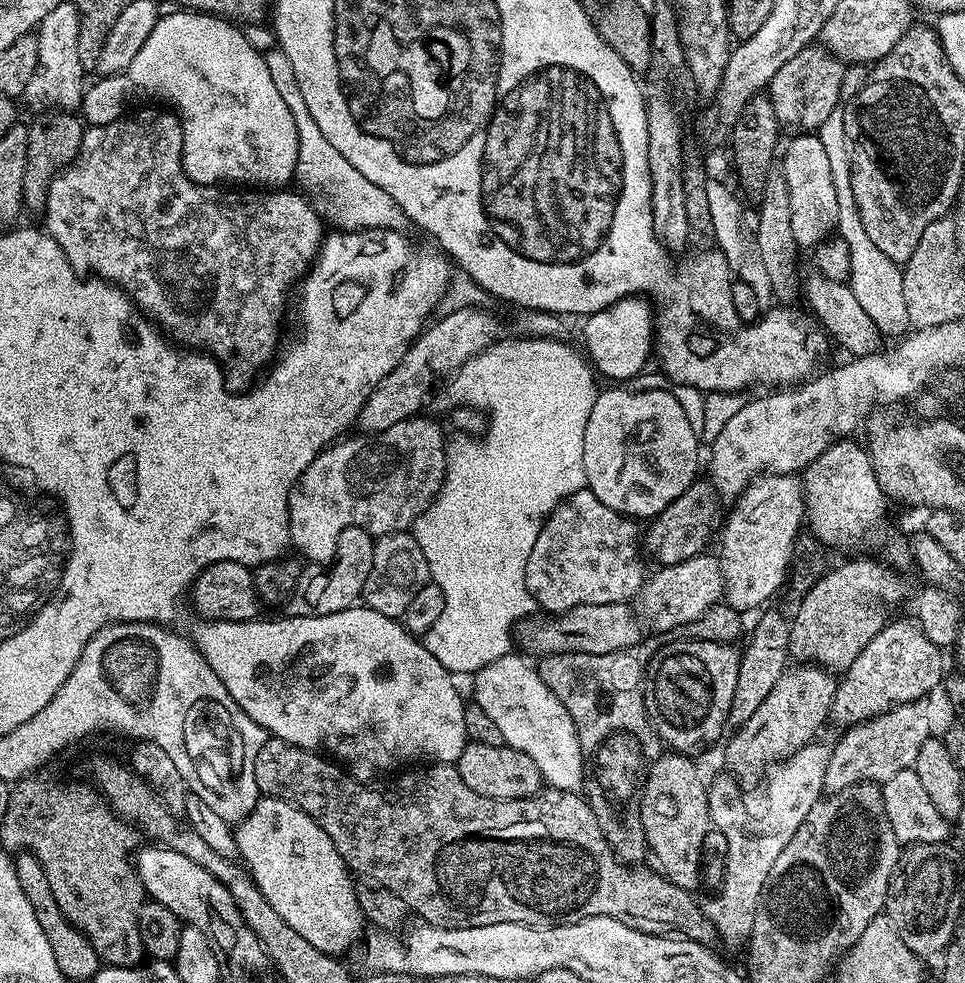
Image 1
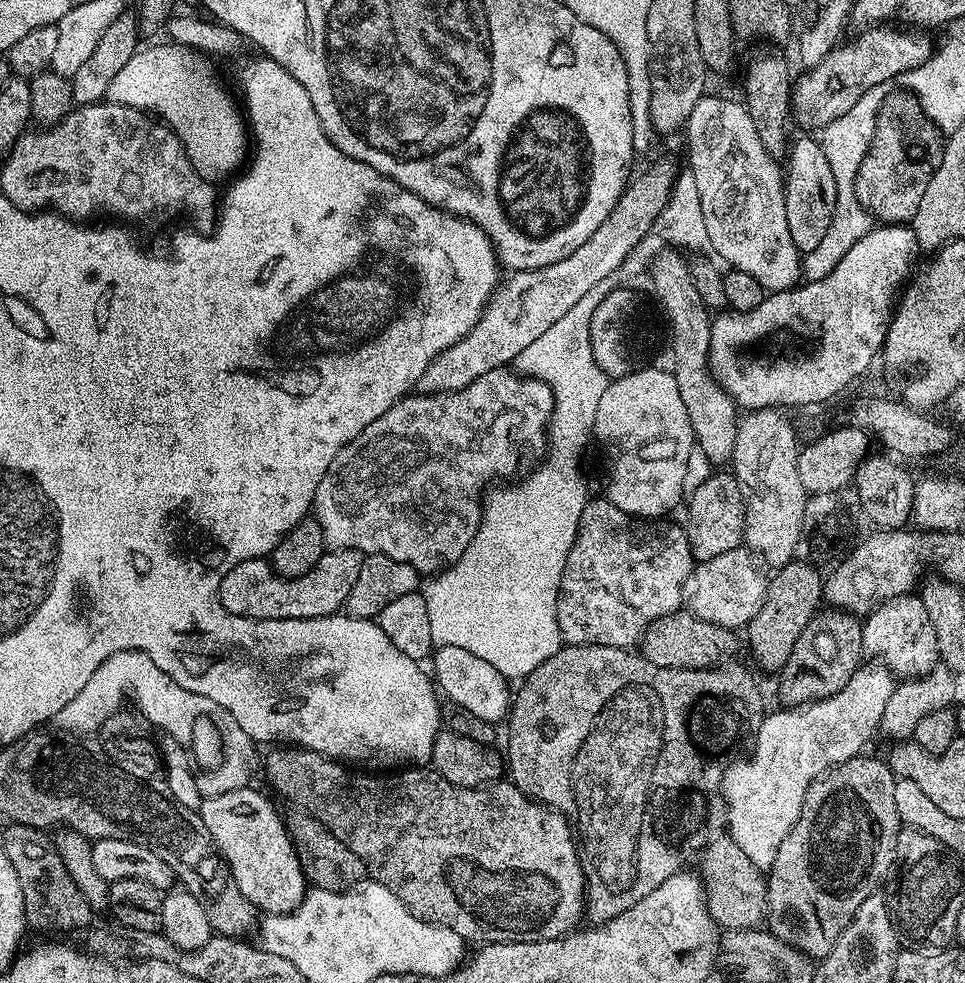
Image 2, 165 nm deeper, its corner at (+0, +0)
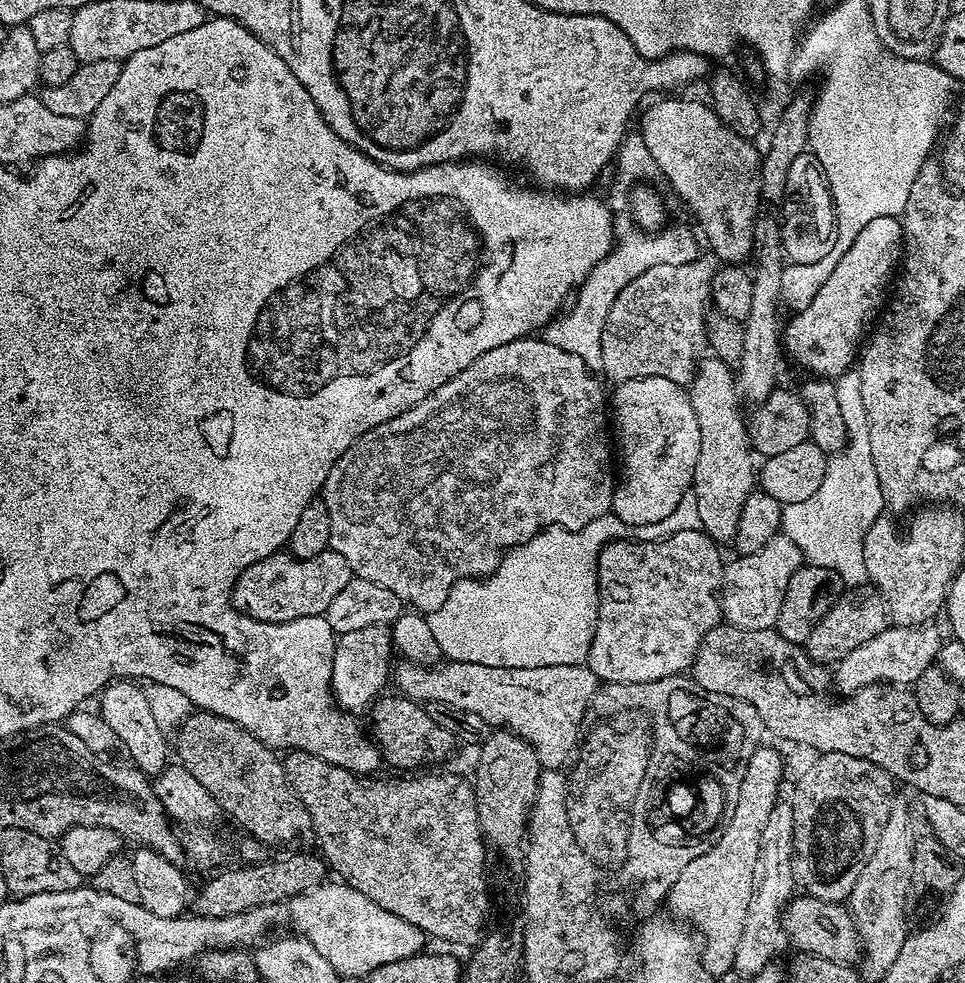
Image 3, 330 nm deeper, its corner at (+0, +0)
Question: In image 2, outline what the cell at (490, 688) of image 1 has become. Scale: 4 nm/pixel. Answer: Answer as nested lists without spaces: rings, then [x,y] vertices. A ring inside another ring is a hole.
[[[442,644],[433,651],[430,657],[431,664],[430,672],[434,677],[435,687],[447,699],[458,702],[460,706],[469,710],[470,714],[477,715],[483,721],[496,724],[507,717],[512,698],[511,691],[508,692],[510,684],[507,677],[503,676],[500,671],[495,670],[490,663],[483,662],[482,658],[470,654],[468,650],[460,646]],[[500,718],[501,720],[499,720]]]

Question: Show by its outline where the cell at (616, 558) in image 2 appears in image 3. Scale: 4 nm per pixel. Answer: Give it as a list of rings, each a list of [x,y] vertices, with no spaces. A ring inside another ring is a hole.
[[[700,528],[694,530],[678,530],[668,534],[665,540],[640,540],[635,544],[632,540],[621,538],[612,541],[600,551],[598,558],[598,582],[600,583],[600,614],[596,618],[596,632],[592,635],[590,650],[586,667],[595,674],[597,681],[604,684],[629,684],[630,682],[654,682],[667,676],[679,676],[687,673],[692,667],[692,660],[696,656],[698,646],[710,630],[714,630],[722,620],[722,609],[720,598],[722,595],[722,585],[724,582],[725,557],[720,557],[721,545],[711,540],[709,536]]]

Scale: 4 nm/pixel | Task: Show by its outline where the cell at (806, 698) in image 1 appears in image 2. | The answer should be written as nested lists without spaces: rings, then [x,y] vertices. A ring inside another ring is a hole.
[[[839,610],[821,611],[812,617],[802,634],[798,634],[794,651],[790,653],[790,658],[786,658],[786,666],[778,673],[779,703],[784,706],[809,704],[811,700],[821,700],[838,694],[838,690],[842,690],[842,686],[846,686],[846,682],[854,678],[865,656],[864,625],[861,617]]]

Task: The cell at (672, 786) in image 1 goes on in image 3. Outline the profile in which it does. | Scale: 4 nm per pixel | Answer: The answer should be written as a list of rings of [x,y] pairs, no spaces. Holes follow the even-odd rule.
[[[807,894],[793,895],[780,917],[780,927],[784,930],[787,943],[793,944],[797,953],[851,965],[855,965],[862,955],[856,923],[843,903],[819,900]]]

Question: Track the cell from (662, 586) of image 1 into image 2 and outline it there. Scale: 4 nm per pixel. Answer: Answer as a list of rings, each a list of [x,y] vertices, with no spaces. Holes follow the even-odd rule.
[[[744,546],[734,550],[726,550],[726,554],[718,554],[718,558],[699,561],[686,585],[690,604],[692,600],[691,611],[699,620],[714,622],[720,628],[743,629],[752,621],[754,614],[758,614],[758,610],[762,610],[762,602],[768,593],[769,577],[764,576],[763,570],[765,571],[761,561]]]

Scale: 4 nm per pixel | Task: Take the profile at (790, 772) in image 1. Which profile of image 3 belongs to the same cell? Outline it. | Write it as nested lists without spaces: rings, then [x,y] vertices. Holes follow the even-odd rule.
[[[917,626],[914,628],[885,627],[870,642],[862,642],[858,650],[850,650],[846,658],[835,665],[837,693],[851,694],[871,684],[889,686],[912,686],[927,668],[937,663],[940,655],[942,635],[936,626]]]

